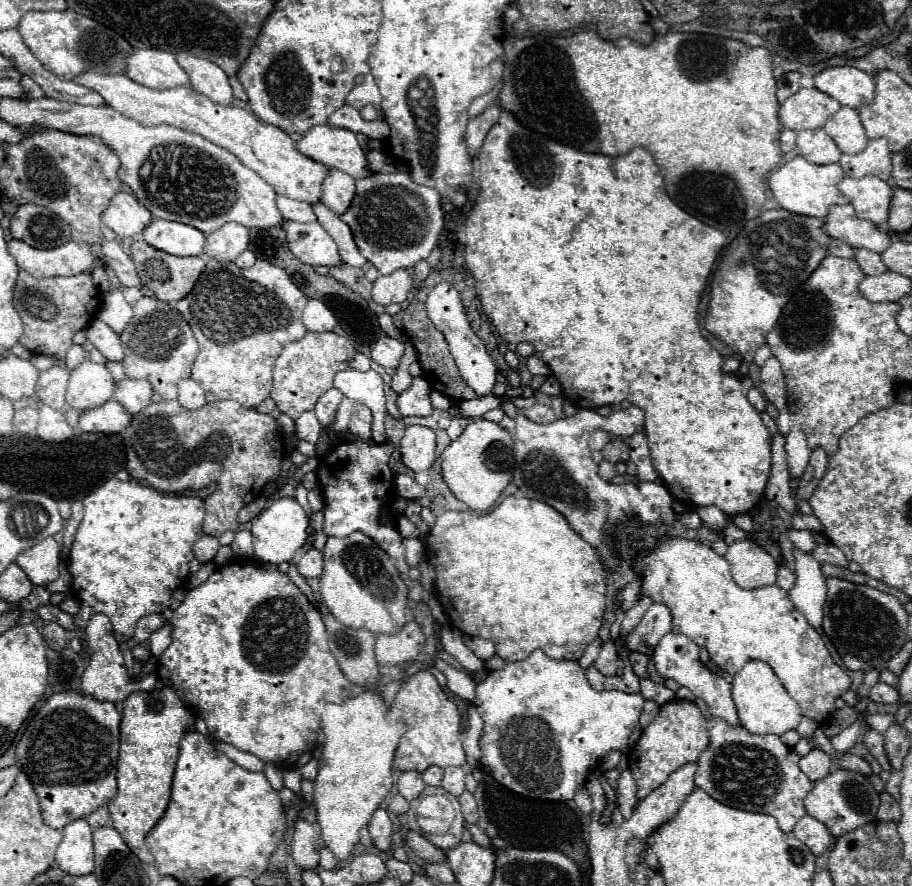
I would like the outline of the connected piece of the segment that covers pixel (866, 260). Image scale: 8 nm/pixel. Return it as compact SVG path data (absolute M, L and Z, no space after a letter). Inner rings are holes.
M856 249L856 255L854 259L858 261L860 269L864 271L864 275L880 275L886 271L886 265L882 263L880 255L874 253L874 251L868 251L868 249Z

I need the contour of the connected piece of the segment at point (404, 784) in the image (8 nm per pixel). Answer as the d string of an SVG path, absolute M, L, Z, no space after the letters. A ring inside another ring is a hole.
M404 771L398 779L398 793L406 801L414 801L424 791L424 787L426 785L424 785L420 773L416 773L416 771Z

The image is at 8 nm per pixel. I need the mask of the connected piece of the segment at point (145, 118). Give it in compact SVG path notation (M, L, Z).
M86 71L74 77L74 81L88 89L94 89L96 93L102 95L108 107L116 109L124 117L138 121L140 125L152 127L152 125L166 123L190 133L198 133L204 139L228 149L246 167L256 171L268 185L272 185L274 191L280 195L306 201L306 203L320 201L320 193L322 193L320 185L324 177L328 175L328 167L302 155L296 149L296 141L292 141L282 129L260 121L254 113L242 107L214 103L208 97L192 91L190 87L150 89L132 81L126 75L102 75L102 73Z

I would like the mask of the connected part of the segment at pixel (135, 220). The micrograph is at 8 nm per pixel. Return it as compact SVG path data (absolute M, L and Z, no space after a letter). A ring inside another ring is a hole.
M116 193L110 201L110 207L102 213L102 223L108 225L118 237L138 235L144 225L152 221L152 215L136 201L132 193Z

